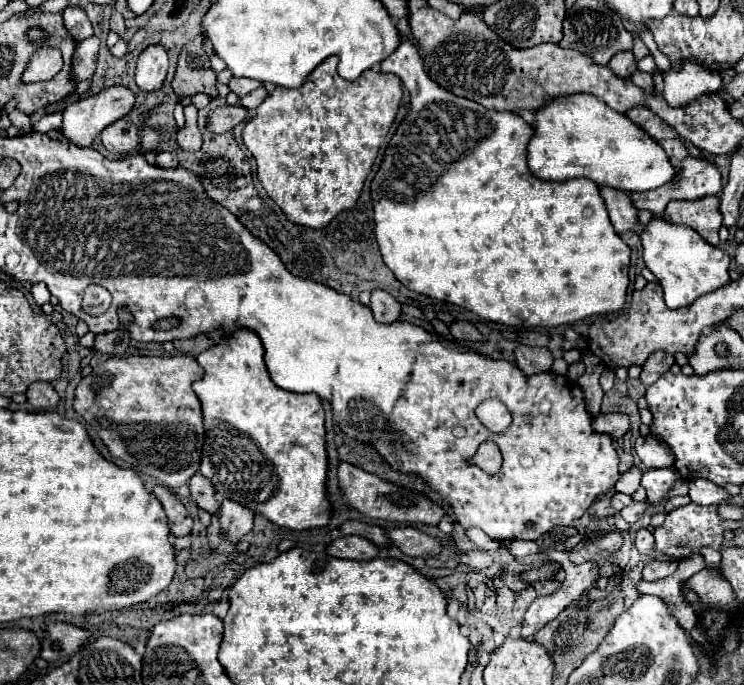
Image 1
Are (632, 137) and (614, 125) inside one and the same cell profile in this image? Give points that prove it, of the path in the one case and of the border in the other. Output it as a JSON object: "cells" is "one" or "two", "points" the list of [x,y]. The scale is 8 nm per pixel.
{"cells":"one","points":[[623,132]]}

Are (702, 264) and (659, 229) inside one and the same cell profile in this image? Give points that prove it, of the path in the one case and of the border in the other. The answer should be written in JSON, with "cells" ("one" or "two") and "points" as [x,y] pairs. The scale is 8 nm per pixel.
{"cells":"one","points":[[681,246]]}

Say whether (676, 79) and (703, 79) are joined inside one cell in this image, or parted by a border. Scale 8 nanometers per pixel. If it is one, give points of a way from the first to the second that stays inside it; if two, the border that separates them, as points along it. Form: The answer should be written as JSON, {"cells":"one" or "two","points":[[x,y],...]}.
{"cells":"one","points":[[689,78]]}

